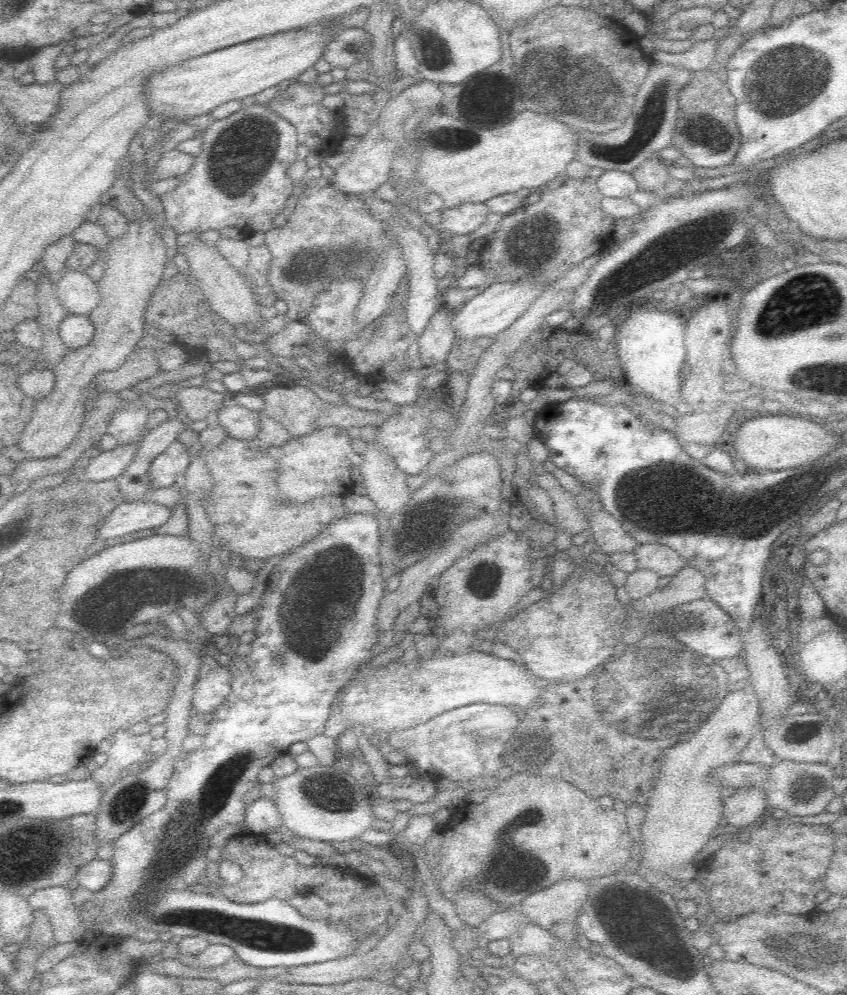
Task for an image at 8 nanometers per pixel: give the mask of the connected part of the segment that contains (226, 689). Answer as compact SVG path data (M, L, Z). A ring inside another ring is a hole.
M222 665L211 668L209 672L199 675L193 689L191 706L200 712L212 712L230 694L230 672Z

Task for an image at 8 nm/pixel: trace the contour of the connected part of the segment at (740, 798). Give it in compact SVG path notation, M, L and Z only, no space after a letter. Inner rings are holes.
M740 788L732 793L723 801L723 822L728 831L747 827L770 810L763 788Z

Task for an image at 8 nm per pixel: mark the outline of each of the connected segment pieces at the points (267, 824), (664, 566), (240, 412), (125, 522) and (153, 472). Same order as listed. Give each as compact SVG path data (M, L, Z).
M266 792L247 806L240 832L249 835L274 832L281 825L281 816L271 795Z
M657 543L638 544L633 552L638 569L654 571L659 577L676 576L680 569L689 565L676 551Z
M227 402L217 411L217 424L236 440L252 440L260 430L261 414Z
M151 500L122 501L104 520L98 529L98 537L122 538L138 530L152 530L166 523L172 514L172 508Z
M176 439L150 464L148 477L150 477L152 487L158 489L180 484L189 462L188 446Z

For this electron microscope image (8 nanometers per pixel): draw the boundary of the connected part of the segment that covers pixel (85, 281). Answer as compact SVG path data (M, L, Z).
M66 270L57 284L56 296L68 308L68 314L88 316L100 302L98 286L87 272Z

